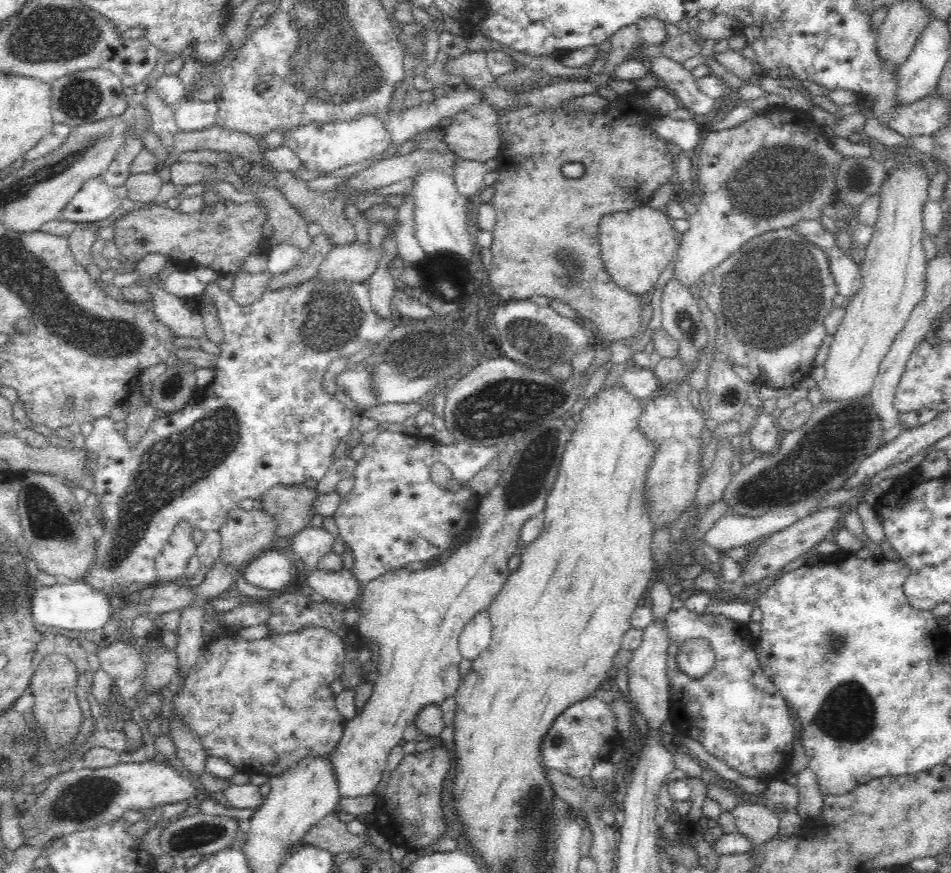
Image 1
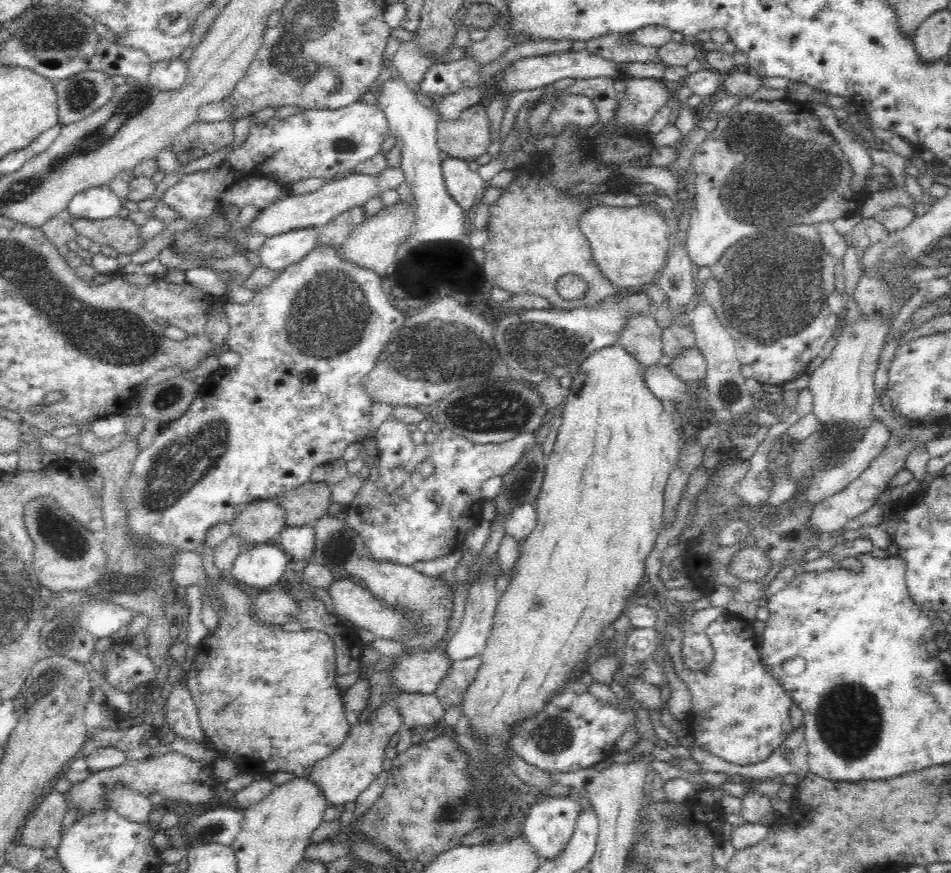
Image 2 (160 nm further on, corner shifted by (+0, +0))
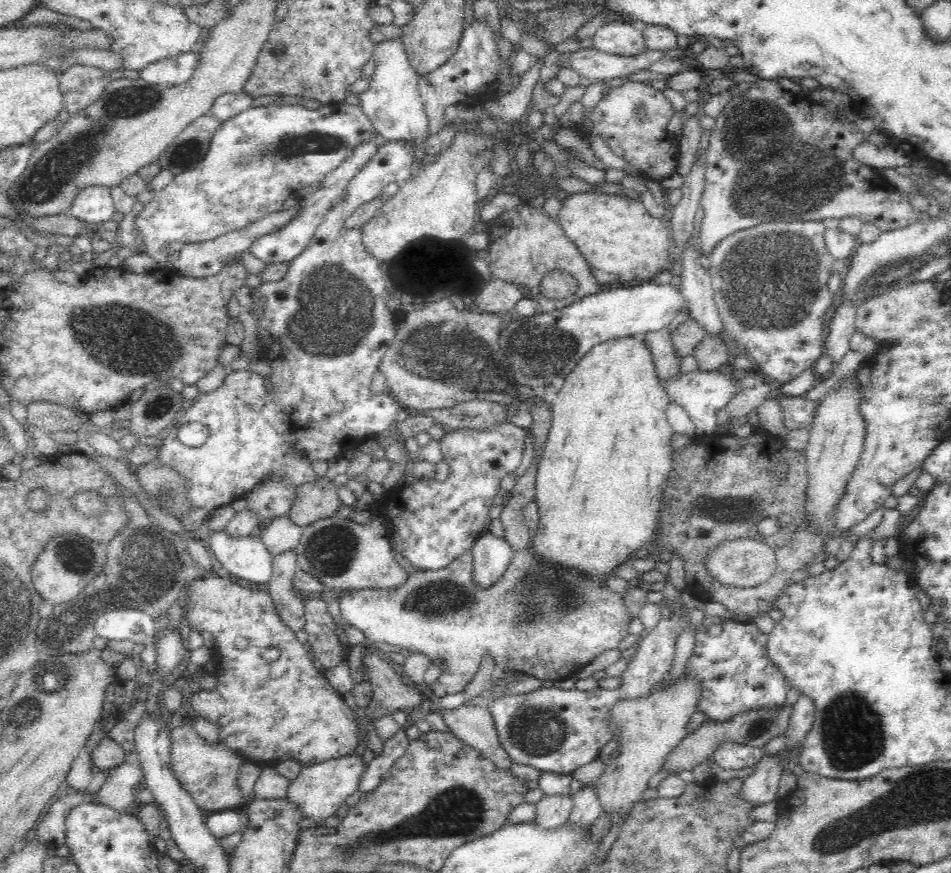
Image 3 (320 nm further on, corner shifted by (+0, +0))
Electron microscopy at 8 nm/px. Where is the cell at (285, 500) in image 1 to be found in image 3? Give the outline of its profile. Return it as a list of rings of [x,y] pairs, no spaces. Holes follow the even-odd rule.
[[[317,476],[316,480],[301,484],[287,514],[289,519],[299,527],[306,528],[315,520],[335,516],[342,506],[337,489],[334,481],[327,476]]]

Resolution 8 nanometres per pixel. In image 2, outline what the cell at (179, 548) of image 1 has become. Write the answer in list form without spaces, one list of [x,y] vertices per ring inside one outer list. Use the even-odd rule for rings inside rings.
[[[180,550],[179,553],[174,555],[174,564],[171,566],[173,572],[173,584],[180,591],[185,591],[186,588],[198,587],[200,594],[205,591],[209,594],[218,594],[218,597],[224,603],[224,607],[221,610],[214,610],[219,618],[219,624],[214,632],[210,632],[209,636],[196,648],[196,656],[194,660],[193,669],[187,673],[187,687],[189,688],[192,699],[196,709],[198,709],[198,716],[200,719],[200,726],[205,732],[205,737],[209,738],[210,743],[216,748],[216,752],[219,757],[233,760],[238,766],[240,771],[246,771],[248,773],[257,776],[263,774],[272,774],[278,771],[292,772],[297,777],[306,777],[310,774],[314,764],[318,760],[324,759],[326,756],[336,752],[344,742],[346,742],[347,735],[350,732],[351,725],[347,721],[344,705],[340,695],[340,689],[337,686],[335,679],[337,678],[336,664],[335,664],[335,647],[330,636],[318,632],[316,630],[303,629],[302,632],[286,632],[280,625],[272,625],[256,619],[256,613],[254,613],[254,598],[251,598],[248,593],[239,588],[239,586],[229,578],[228,575],[223,573],[223,576],[216,582],[209,580],[209,576],[206,574],[206,570],[202,565],[202,561],[197,552]]]

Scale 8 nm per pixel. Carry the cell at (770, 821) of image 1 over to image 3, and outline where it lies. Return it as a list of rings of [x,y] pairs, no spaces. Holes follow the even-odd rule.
[[[764,754],[757,762],[755,771],[743,779],[741,795],[752,804],[766,804],[776,799],[780,777],[785,774],[782,766],[782,755]]]

